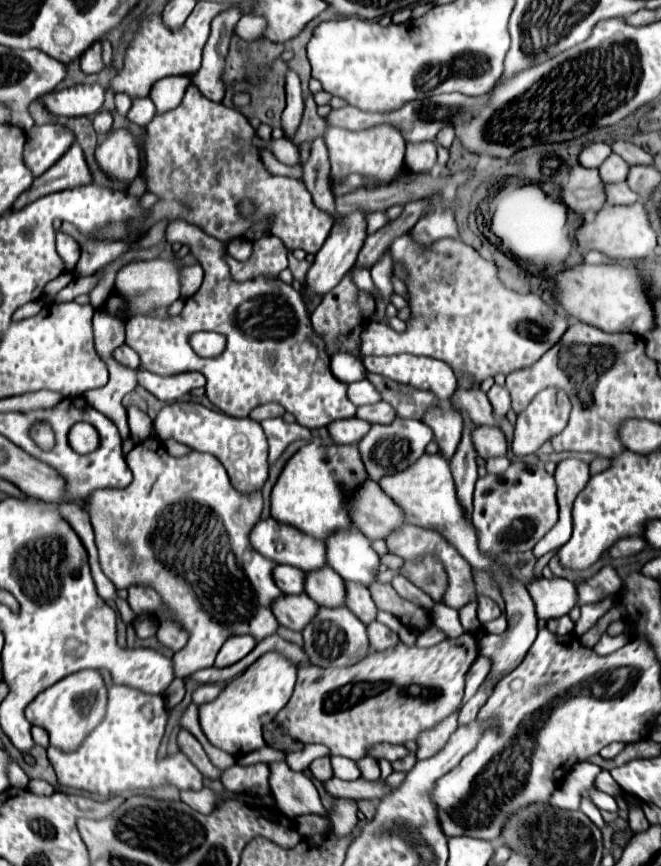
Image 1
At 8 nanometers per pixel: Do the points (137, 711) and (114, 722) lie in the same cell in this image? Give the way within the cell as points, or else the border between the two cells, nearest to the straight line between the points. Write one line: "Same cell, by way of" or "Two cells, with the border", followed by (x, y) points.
Same cell, by way of (126, 723)

